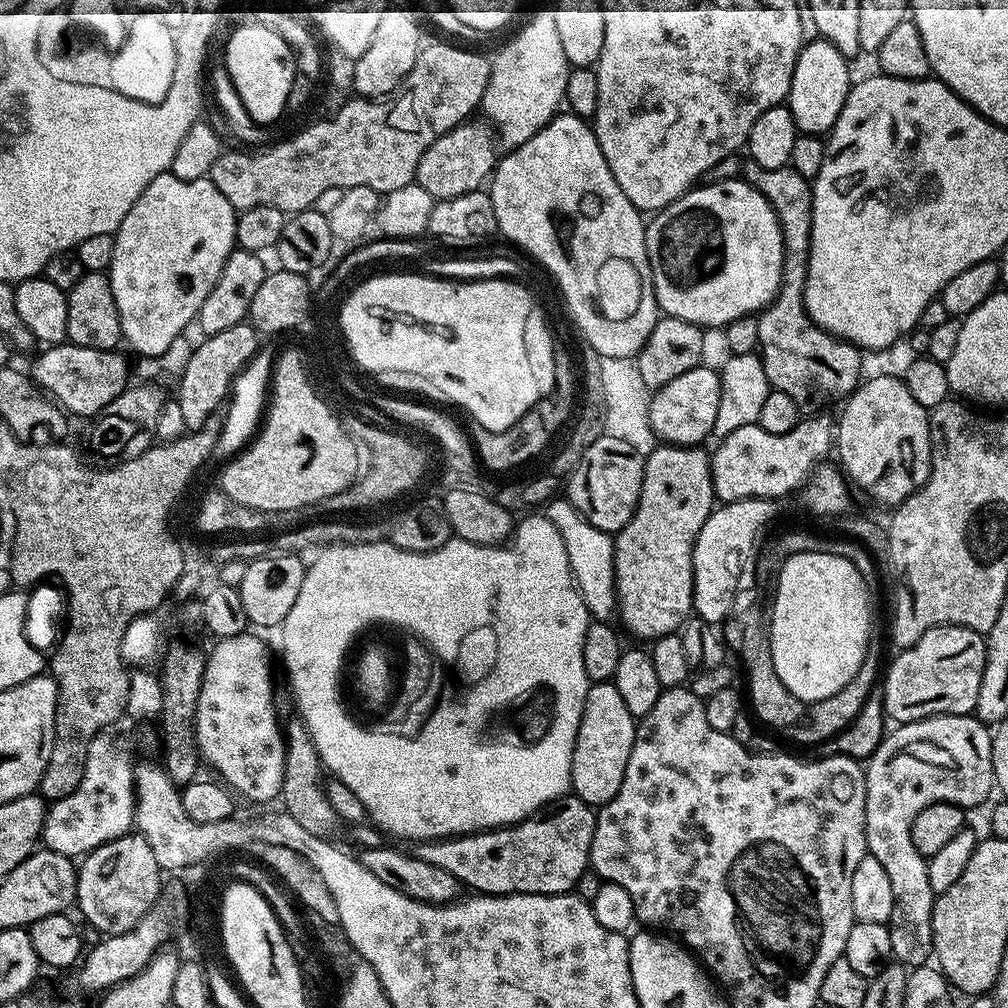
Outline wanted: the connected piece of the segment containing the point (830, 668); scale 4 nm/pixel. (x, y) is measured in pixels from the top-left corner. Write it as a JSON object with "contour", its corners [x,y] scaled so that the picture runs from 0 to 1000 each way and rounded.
{"contour":[[[818,548],[790,549],[776,561],[768,575],[770,592],[764,598],[764,641],[772,673],[799,696],[831,688],[855,661],[865,627],[863,584],[847,558]]]}

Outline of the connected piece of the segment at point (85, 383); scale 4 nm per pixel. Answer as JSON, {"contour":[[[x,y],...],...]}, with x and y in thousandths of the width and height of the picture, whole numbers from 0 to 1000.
{"contour":[[[70,339],[54,341],[43,346],[44,350],[33,359],[30,372],[36,384],[55,397],[64,410],[94,415],[100,407],[121,391],[127,377],[127,361],[118,348],[102,349],[82,345]]]}

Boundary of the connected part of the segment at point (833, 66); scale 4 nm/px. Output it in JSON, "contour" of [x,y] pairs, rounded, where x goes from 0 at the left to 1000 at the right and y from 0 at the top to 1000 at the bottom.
{"contour":[[[821,40],[804,41],[794,49],[780,100],[790,122],[791,132],[813,135],[825,130],[831,121],[831,113],[835,113],[841,88],[847,82],[847,75],[841,72],[841,63],[838,56]]]}

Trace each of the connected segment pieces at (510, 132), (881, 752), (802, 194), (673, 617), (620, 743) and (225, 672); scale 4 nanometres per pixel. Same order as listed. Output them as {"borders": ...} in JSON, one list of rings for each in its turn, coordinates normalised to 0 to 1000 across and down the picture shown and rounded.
{"borders":[[[[544,7],[530,13],[528,21],[493,56],[489,55],[487,62],[486,81],[482,85],[478,111],[494,132],[495,142],[510,148],[530,137],[530,133],[545,123],[560,103],[565,64],[554,39],[549,9]]],[[[967,709],[924,710],[918,714],[894,718],[886,723],[886,726],[884,723],[878,729],[871,744],[867,744],[857,762],[860,848],[871,851],[871,856],[879,862],[887,886],[887,903],[880,916],[886,953],[906,961],[920,957],[927,948],[925,900],[930,886],[923,883],[923,871],[919,868],[919,850],[911,847],[911,843],[907,843],[907,835],[903,832],[903,819],[919,800],[931,796],[949,798],[951,802],[957,804],[970,801],[983,786],[986,786],[988,769],[984,759],[984,726],[981,719],[969,714]]],[[[744,157],[737,160],[736,178],[741,183],[747,183],[760,196],[760,200],[764,200],[764,204],[768,208],[776,228],[776,244],[778,245],[776,277],[770,289],[770,295],[750,313],[750,318],[752,319],[752,339],[754,340],[752,352],[756,363],[759,365],[762,380],[769,388],[776,391],[784,391],[784,395],[788,395],[788,399],[796,407],[813,407],[816,401],[821,401],[824,397],[836,398],[844,393],[845,388],[855,379],[853,368],[856,367],[857,361],[853,358],[853,353],[855,353],[854,346],[847,341],[842,341],[840,337],[832,337],[829,333],[824,333],[822,329],[813,325],[803,315],[802,309],[798,303],[800,264],[804,260],[806,180],[796,177],[796,173],[792,173],[792,169],[788,169],[784,165],[760,169],[760,165],[752,165],[752,161],[748,161]]],[[[656,439],[639,458],[637,486],[633,502],[617,527],[610,529],[609,569],[611,570],[611,602],[616,615],[631,631],[640,637],[655,631],[668,630],[679,616],[688,610],[688,562],[687,547],[692,534],[692,526],[706,509],[710,487],[706,481],[706,458],[703,449],[694,442],[678,444],[672,440]]],[[[591,677],[584,682],[567,749],[566,785],[577,796],[597,800],[613,788],[613,780],[617,780],[621,768],[621,756],[625,756],[632,717],[632,711],[621,704],[621,696],[617,696],[617,688],[613,688],[610,679]]],[[[243,629],[241,631],[233,631],[232,633],[224,633],[223,635],[214,635],[211,638],[210,648],[205,648],[202,657],[202,672],[200,673],[200,681],[196,688],[196,700],[194,701],[194,740],[196,749],[203,759],[206,758],[211,762],[213,769],[227,783],[233,786],[235,791],[243,790],[246,794],[255,794],[256,797],[262,798],[265,794],[274,794],[280,784],[280,776],[282,775],[282,753],[284,752],[284,744],[282,743],[282,722],[280,714],[274,711],[274,679],[270,676],[270,655],[266,652],[266,647],[262,644],[262,639],[256,632],[251,629]]]]}

